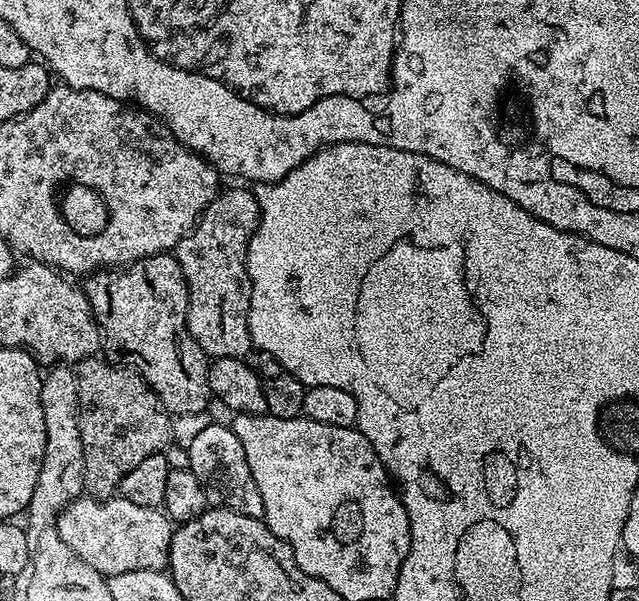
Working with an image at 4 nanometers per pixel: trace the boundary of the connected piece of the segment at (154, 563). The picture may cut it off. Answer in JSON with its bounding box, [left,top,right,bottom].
[56,498,173,578]

